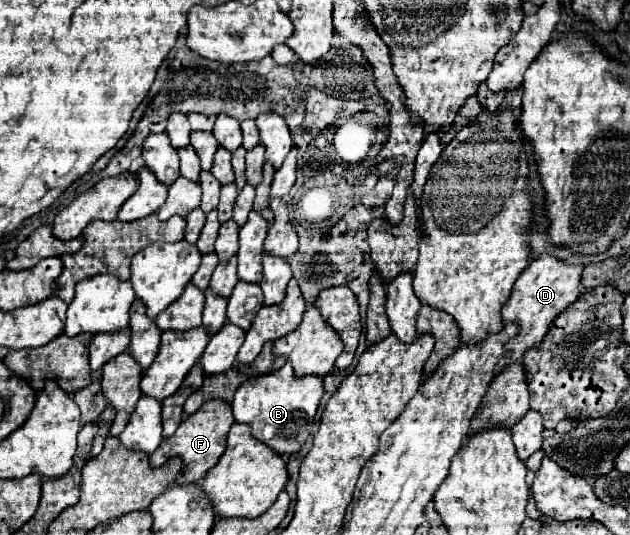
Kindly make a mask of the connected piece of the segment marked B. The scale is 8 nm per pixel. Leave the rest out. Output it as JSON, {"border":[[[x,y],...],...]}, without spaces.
{"border":[[[286,362],[282,368],[266,374],[264,378],[256,378],[256,382],[248,382],[248,386],[240,386],[240,390],[236,390],[232,400],[234,420],[248,424],[252,436],[264,442],[268,448],[276,450],[280,456],[292,456],[302,448],[310,434],[322,392],[322,378],[294,378],[292,366]]]}

